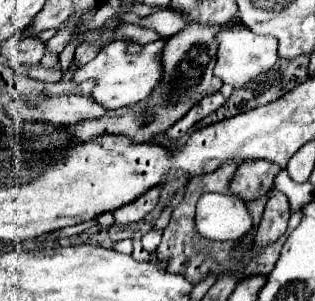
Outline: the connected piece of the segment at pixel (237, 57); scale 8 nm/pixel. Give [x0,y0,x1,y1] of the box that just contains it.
[215,26,279,88]

